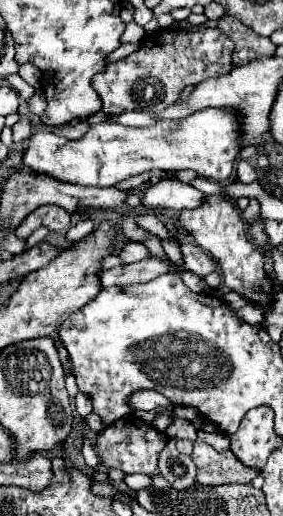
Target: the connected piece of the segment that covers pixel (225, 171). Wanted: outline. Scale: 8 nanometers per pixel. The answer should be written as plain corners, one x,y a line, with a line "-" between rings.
203,109
179,123
155,123
151,127
123,127
99,123
89,127
85,137
69,141
51,131
37,131
23,155
23,165
53,175
67,183
87,187
111,187
127,177
161,169
191,169
211,181
225,181
233,173
239,155
239,123
231,109

